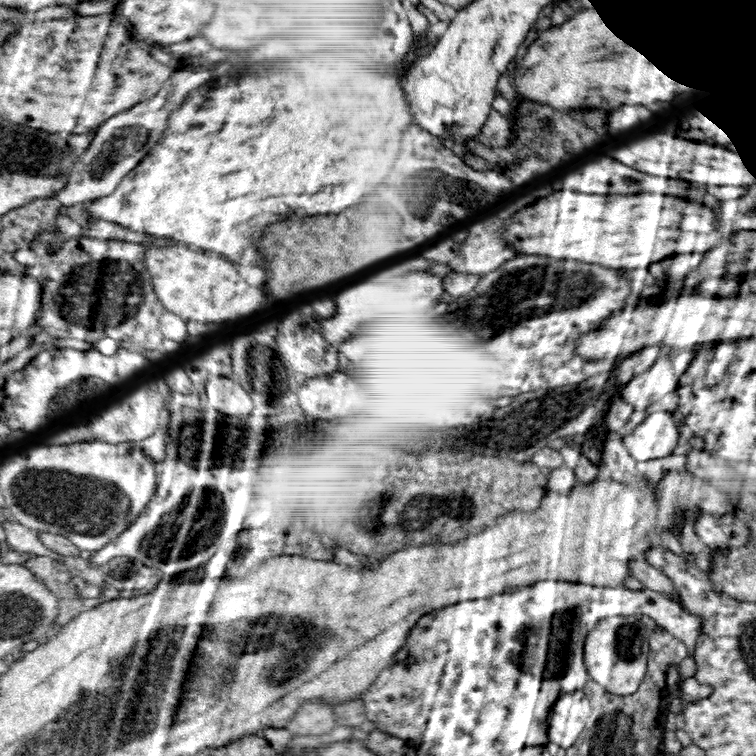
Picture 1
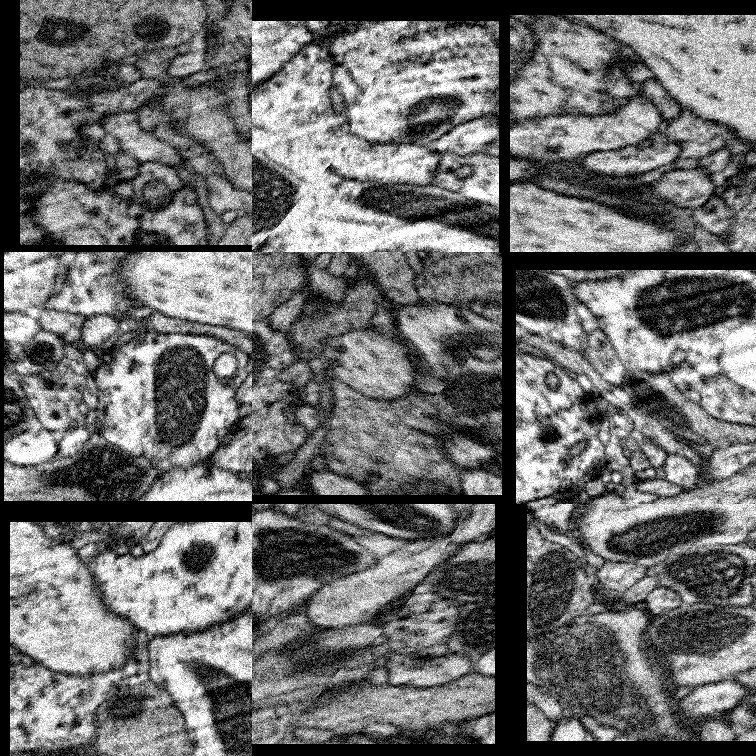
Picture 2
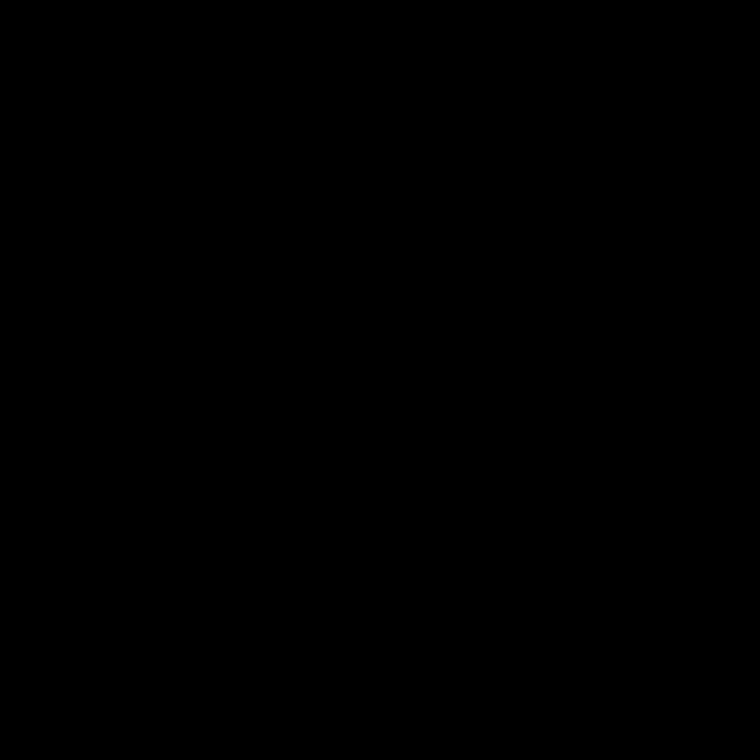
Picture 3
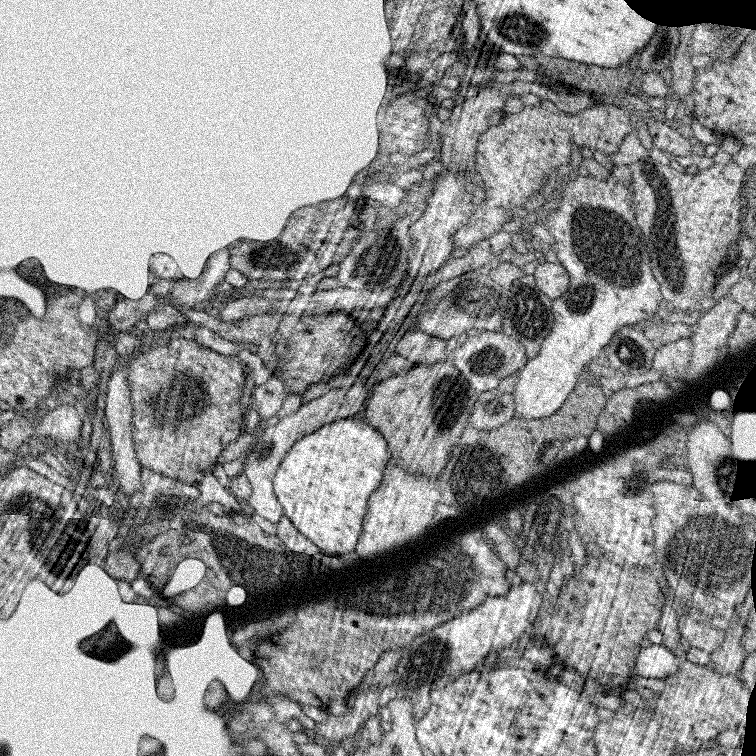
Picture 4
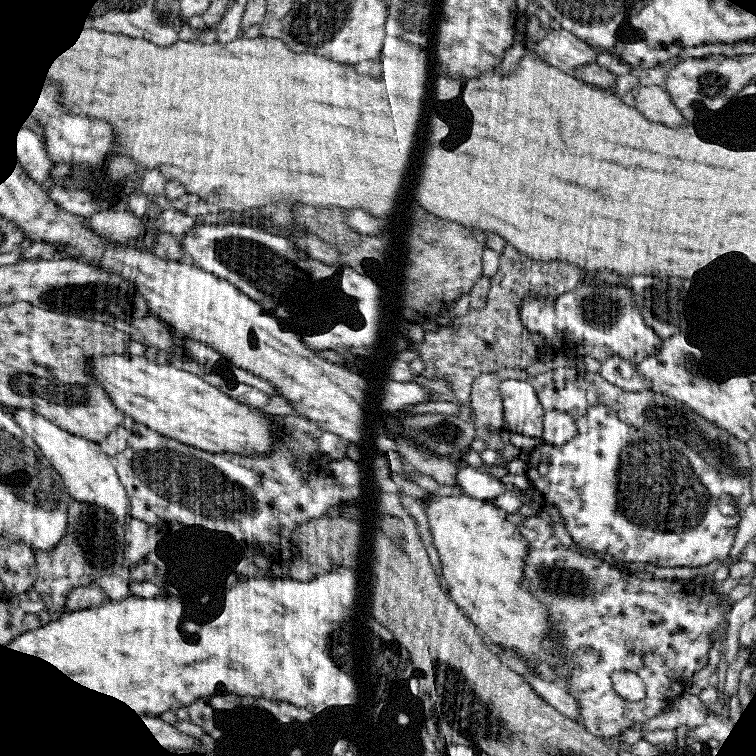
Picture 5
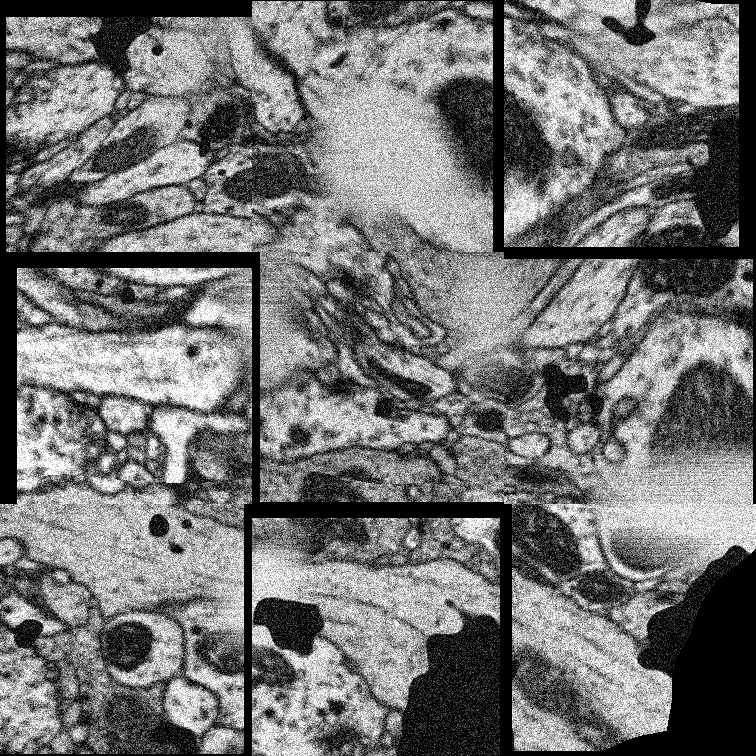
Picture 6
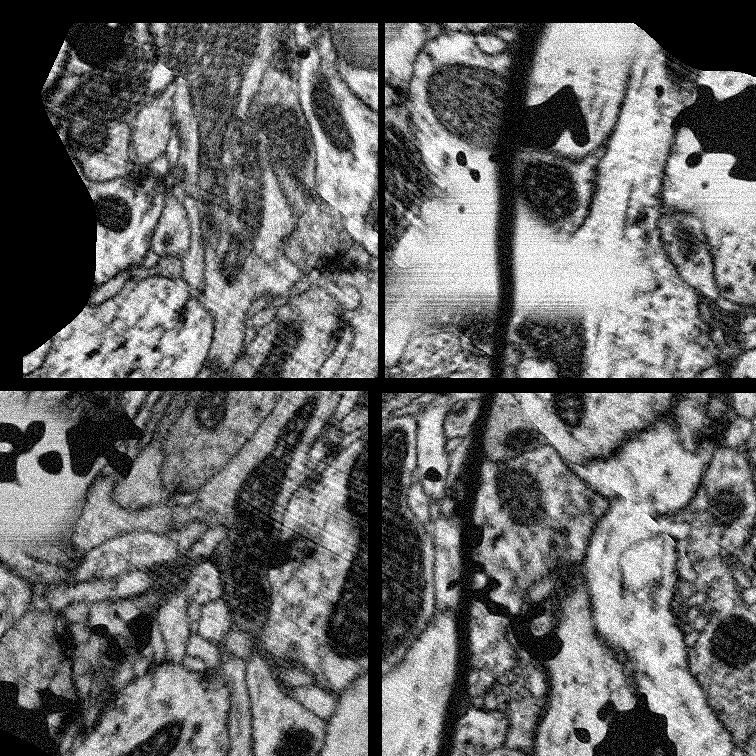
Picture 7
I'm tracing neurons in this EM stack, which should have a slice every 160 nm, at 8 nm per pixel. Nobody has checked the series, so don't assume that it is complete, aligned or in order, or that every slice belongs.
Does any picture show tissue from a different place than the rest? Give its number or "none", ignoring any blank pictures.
4

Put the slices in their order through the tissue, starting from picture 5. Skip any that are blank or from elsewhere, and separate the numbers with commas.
5, 6, 1, 7, 2

